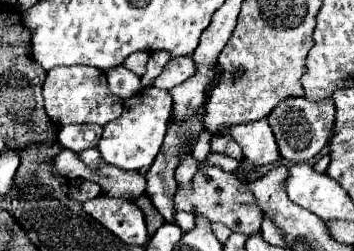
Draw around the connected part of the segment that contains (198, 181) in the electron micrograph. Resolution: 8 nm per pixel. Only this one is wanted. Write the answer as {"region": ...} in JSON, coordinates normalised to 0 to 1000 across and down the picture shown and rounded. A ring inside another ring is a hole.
{"region":[[[576,649],[554,697],[542,737],[525,745],[503,745],[497,777],[492,777],[492,809],[503,841],[525,841],[525,849],[565,849],[576,857],[588,880],[621,880],[633,888],[650,920],[661,928],[689,928],[689,936],[718,936],[734,920],[746,849],[740,833],[723,817],[723,785],[706,753],[695,753],[695,729],[684,713],[672,713],[661,689],[638,689],[610,657],[588,657]]]}

